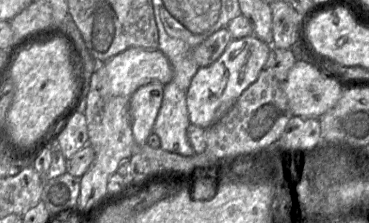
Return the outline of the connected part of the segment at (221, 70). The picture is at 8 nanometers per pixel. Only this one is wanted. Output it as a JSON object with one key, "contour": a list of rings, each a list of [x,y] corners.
{"contour":[[[255,35],[232,39],[222,55],[210,66],[200,67],[186,91],[190,123],[207,129],[220,121],[241,94],[257,80],[265,68],[272,45]]]}

